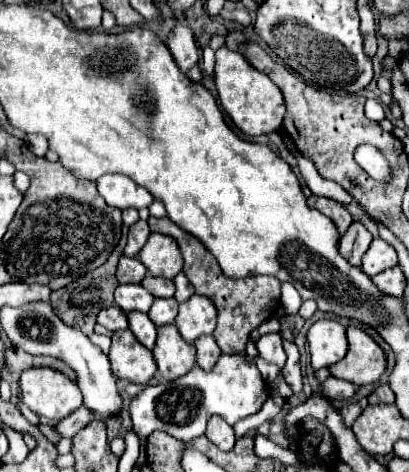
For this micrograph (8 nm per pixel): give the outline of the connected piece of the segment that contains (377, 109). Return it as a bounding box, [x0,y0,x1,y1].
[366,98,386,122]

